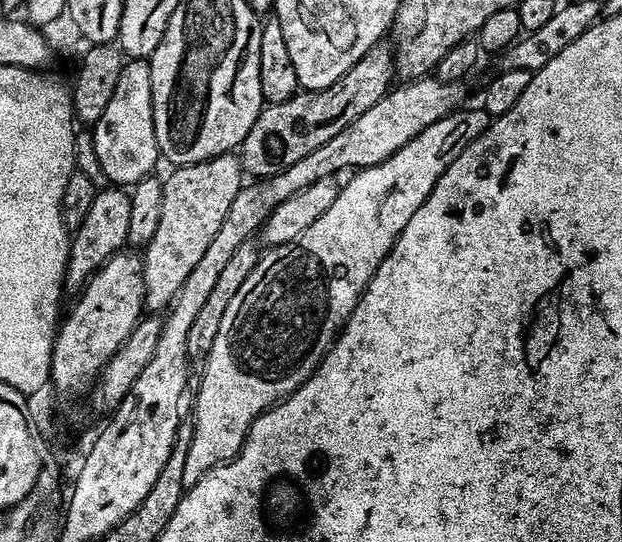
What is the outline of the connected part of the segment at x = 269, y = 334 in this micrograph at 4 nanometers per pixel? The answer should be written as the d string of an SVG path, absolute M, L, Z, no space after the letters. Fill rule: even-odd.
M461 107L459 110L451 112L449 116L443 116L438 122L426 126L426 130L419 132L406 146L399 148L393 156L386 158L382 163L375 164L369 168L361 168L355 174L349 175L352 177L349 178L348 184L346 180L346 183L341 187L338 198L334 198L334 206L330 206L330 210L326 210L326 214L322 214L322 218L318 218L318 222L314 222L314 226L310 226L310 230L305 230L302 234L298 234L298 238L294 238L294 242L286 242L285 244L269 247L261 255L258 266L254 266L250 278L246 278L246 282L242 282L242 286L238 286L238 294L234 294L234 298L230 298L230 306L226 306L226 314L222 314L222 326L218 326L218 334L208 348L208 361L202 373L202 386L194 397L196 414L194 414L193 441L190 442L189 453L186 454L186 464L182 475L182 482L185 486L196 484L198 478L202 478L202 474L206 474L211 468L235 458L240 453L244 439L247 438L250 426L255 420L268 411L273 404L281 403L285 396L289 396L291 392L301 388L309 380L313 372L316 371L316 367L318 367L320 361L324 359L324 355L331 348L332 341L336 339L340 329L344 327L344 324L350 318L350 314L360 300L361 294L366 290L370 278L376 273L381 262L388 256L388 252L394 246L394 242L402 234L406 222L410 222L410 217L413 216L414 210L418 210L418 206L422 206L422 202L426 202L430 190L434 190L434 182L438 182L438 178L442 178L442 174L450 166L450 162L454 162L454 158L458 158L458 154L462 154L465 146L474 138L482 135L488 128L490 117L483 107L468 107Z

